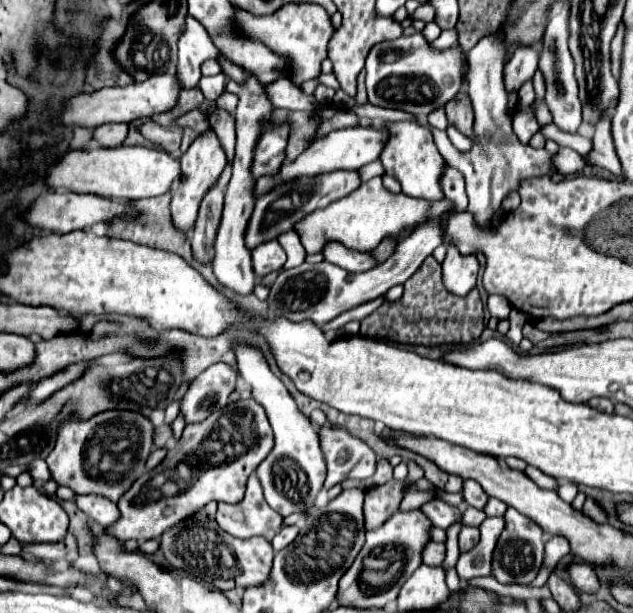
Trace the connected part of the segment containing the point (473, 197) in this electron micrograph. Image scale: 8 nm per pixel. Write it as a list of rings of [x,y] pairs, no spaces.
[[[497,28],[495,32],[483,36],[473,50],[469,50],[469,74],[467,74],[467,92],[473,100],[475,110],[475,128],[481,136],[481,148],[471,148],[469,152],[459,152],[453,148],[453,144],[447,140],[446,131],[435,130],[427,119],[427,116],[415,116],[418,124],[433,130],[435,144],[441,152],[441,156],[447,160],[447,164],[459,172],[465,174],[467,182],[467,196],[469,196],[469,208],[479,224],[487,224],[493,214],[501,208],[501,200],[519,188],[521,180],[549,174],[553,176],[551,156],[547,150],[535,150],[531,146],[523,146],[517,136],[511,130],[509,120],[505,120],[505,84],[503,84],[503,66],[505,66],[505,32]]]

